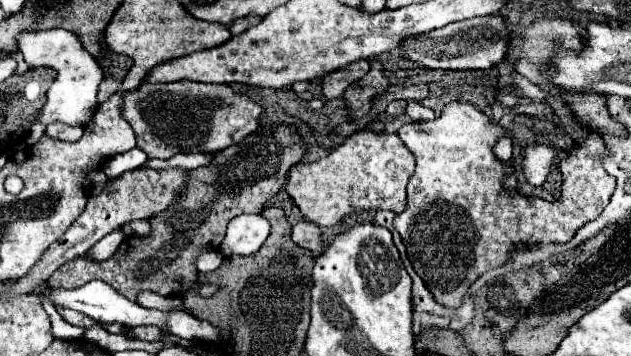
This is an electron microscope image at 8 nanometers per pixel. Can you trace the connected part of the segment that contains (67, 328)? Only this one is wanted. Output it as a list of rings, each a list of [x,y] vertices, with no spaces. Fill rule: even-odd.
[[[48,299],[43,300],[42,306],[50,317],[52,333],[55,339],[79,339],[84,335],[84,329],[70,325],[68,322],[64,321]]]

